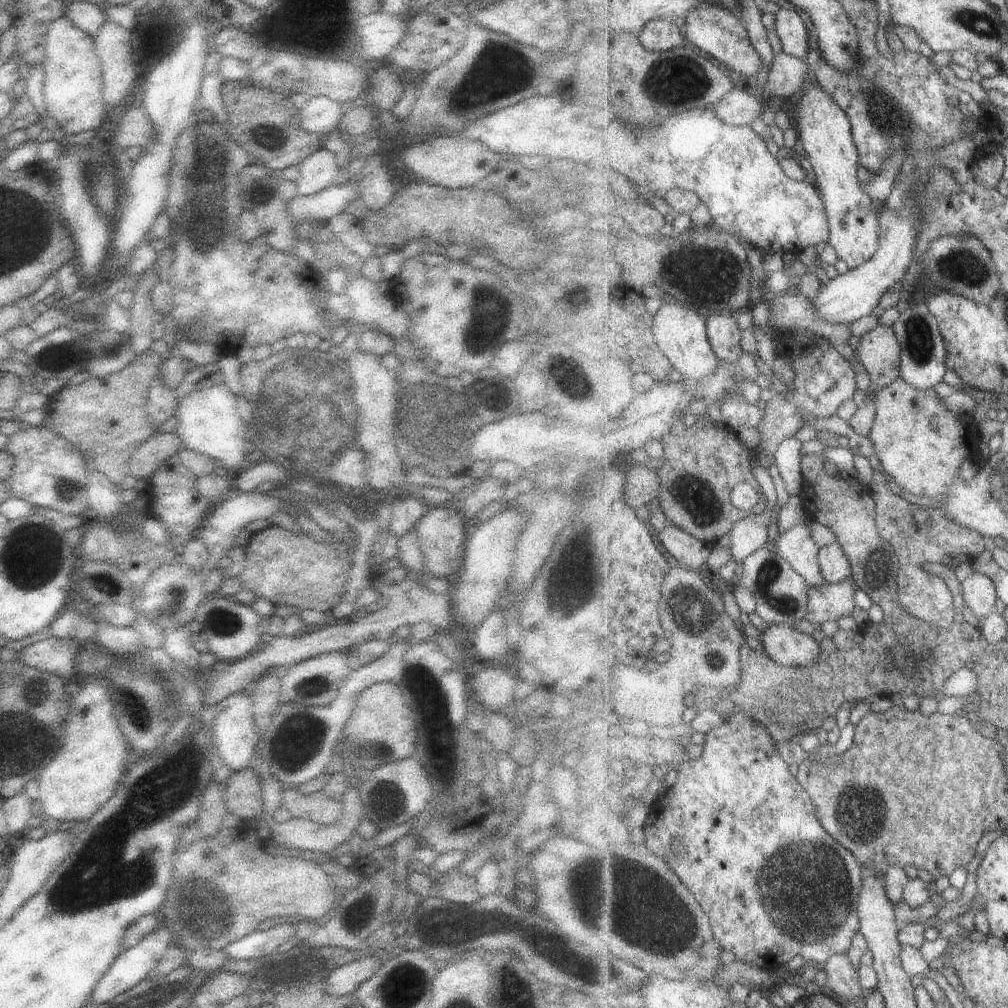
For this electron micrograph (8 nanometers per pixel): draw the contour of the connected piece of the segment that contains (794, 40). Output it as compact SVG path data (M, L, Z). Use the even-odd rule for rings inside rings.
M779 8L775 15L775 29L782 51L805 59L809 52L809 30L801 14L795 10Z

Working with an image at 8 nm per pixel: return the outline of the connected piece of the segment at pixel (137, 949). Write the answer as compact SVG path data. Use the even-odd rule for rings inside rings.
M157 926L151 934L147 933L147 936L145 936L143 940L139 940L139 942L131 946L131 948L120 952L117 958L115 958L115 962L109 967L109 970L103 974L103 978L99 979L97 986L95 986L92 992L90 1001L93 1002L93 1004L109 1002L118 994L129 990L132 986L141 982L145 976L148 976L149 972L157 966L163 953L167 950L167 946L169 946L173 940L174 938L171 936L169 928Z

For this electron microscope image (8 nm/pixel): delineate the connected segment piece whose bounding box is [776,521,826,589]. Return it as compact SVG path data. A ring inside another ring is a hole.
M807 521L799 522L783 531L776 542L776 553L805 578L810 589L826 583L822 566L819 566L820 548L812 537Z

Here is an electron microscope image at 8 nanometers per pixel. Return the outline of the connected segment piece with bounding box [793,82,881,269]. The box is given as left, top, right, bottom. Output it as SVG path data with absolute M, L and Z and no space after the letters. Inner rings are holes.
M811 83L802 92L801 100L797 102L797 114L793 116L794 128L803 146L803 154L807 154L809 162L816 174L816 187L826 204L827 214L830 216L830 240L829 244L834 247L837 258L846 262L849 269L869 262L878 252L879 247L879 211L873 210L872 198L869 198L866 190L863 190L862 182L859 181L859 153L858 146L854 141L854 130L849 116L835 98L823 90L823 86Z

